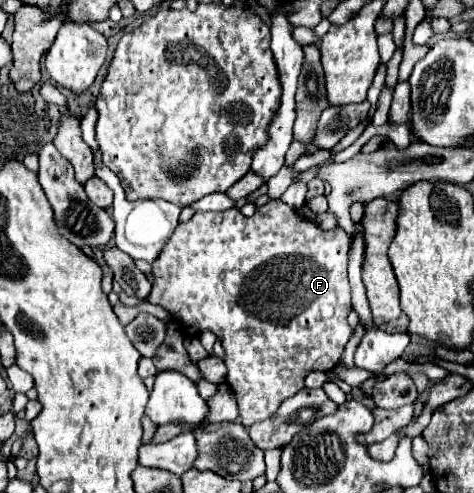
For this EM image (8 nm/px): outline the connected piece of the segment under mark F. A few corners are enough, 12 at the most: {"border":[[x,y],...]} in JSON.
{"border":[[197,212],[151,304],[225,348],[239,422],[349,342],[349,236]]}

